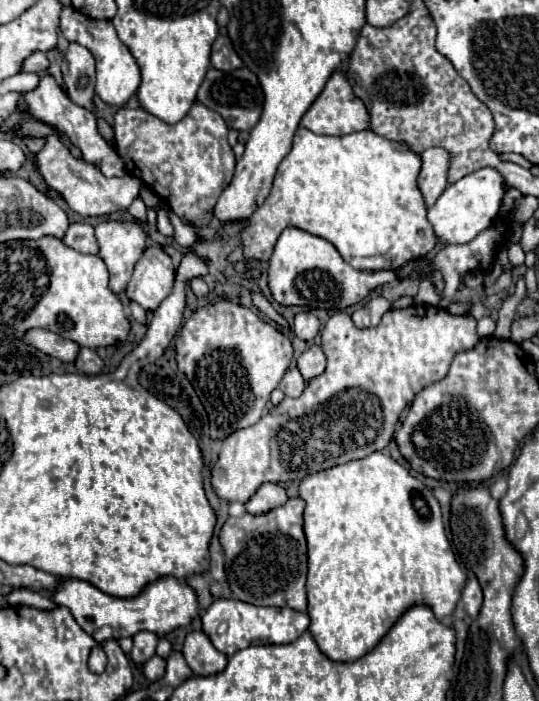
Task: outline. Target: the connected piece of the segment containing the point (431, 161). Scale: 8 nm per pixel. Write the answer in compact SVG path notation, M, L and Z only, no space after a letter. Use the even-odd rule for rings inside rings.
M442 147L426 149L422 155L422 171L418 177L418 187L424 193L426 205L434 205L436 199L448 185L448 163L450 155Z

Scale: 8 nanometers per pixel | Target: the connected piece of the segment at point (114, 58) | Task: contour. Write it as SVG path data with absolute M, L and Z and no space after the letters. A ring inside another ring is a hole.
M62 7L60 31L68 41L76 41L88 47L96 57L96 95L114 107L122 107L140 87L140 67L132 57L130 49L118 39L116 29L110 21L98 21L82 15L74 7Z

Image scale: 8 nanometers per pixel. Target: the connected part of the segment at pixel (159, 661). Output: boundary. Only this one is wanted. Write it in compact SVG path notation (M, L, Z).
M154 655L152 659L148 659L148 663L144 665L144 675L148 681L156 681L164 677L164 667L166 667L166 659Z

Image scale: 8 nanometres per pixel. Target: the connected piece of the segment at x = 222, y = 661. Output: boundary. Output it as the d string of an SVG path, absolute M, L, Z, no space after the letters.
M192 631L186 641L182 655L196 677L208 677L224 671L228 659L220 651L214 649L210 639L202 631Z

